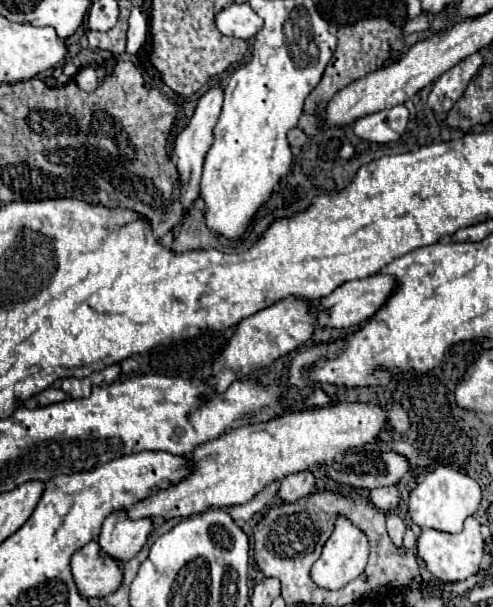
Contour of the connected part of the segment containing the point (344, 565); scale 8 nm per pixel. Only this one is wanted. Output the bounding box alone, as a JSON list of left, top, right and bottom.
[311,518,369,590]

